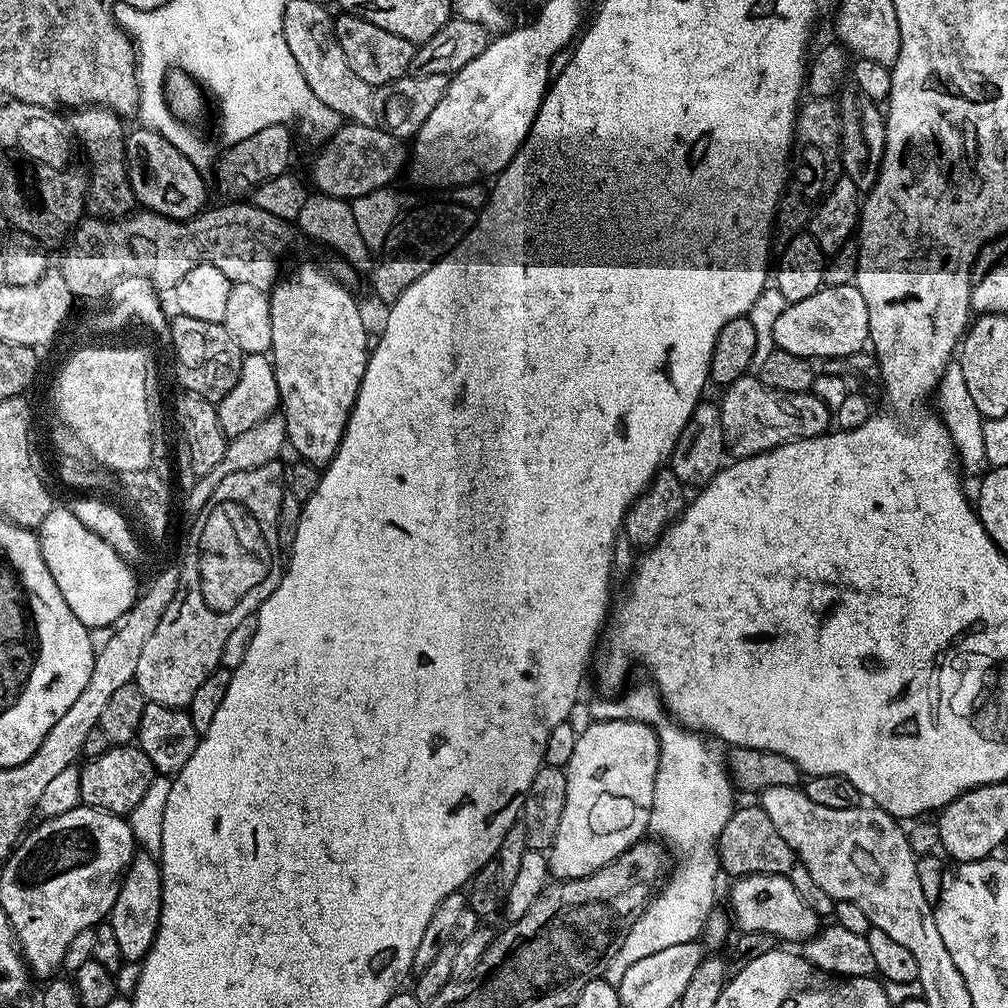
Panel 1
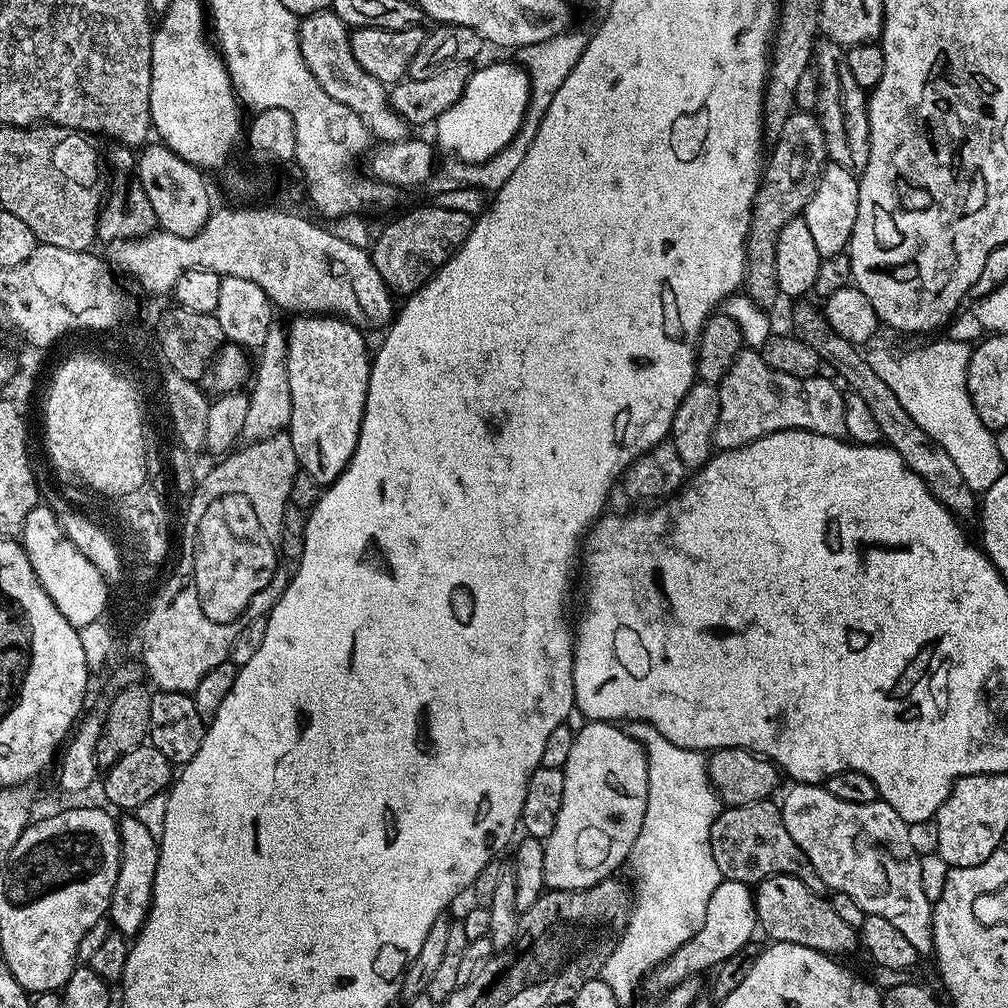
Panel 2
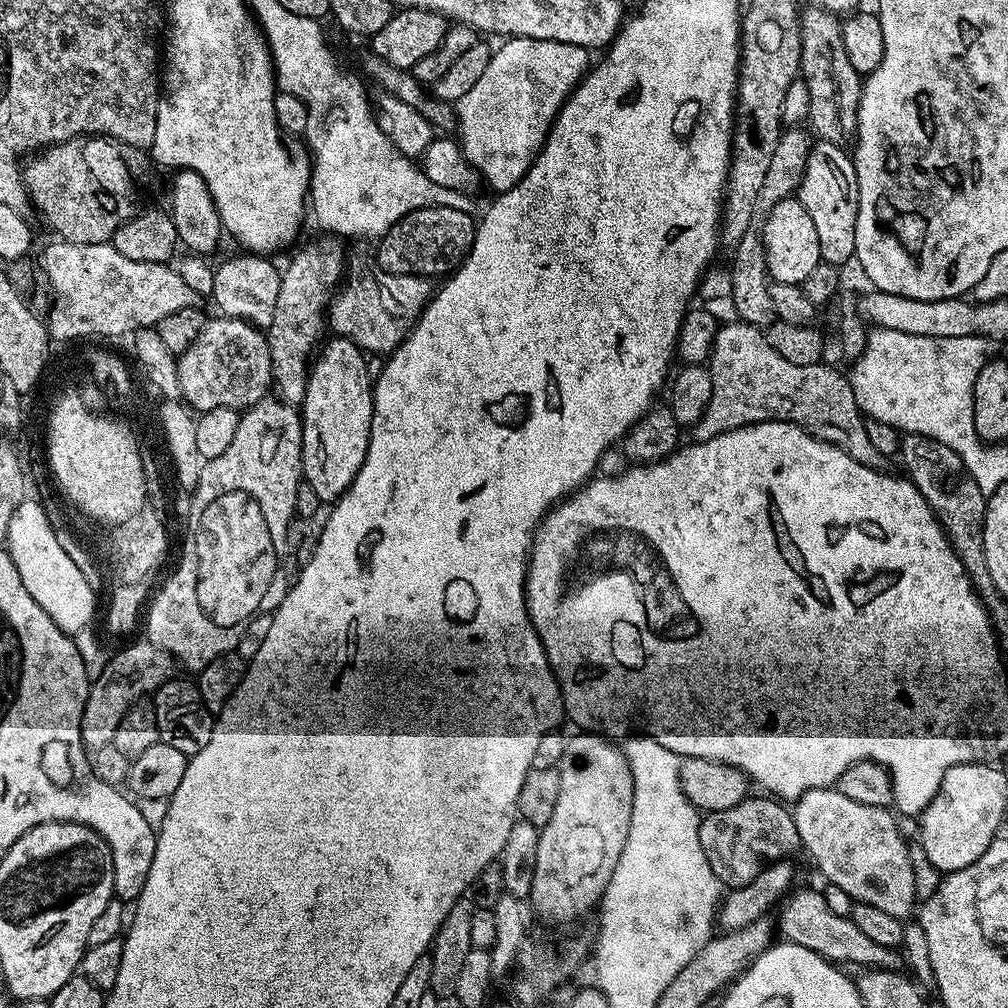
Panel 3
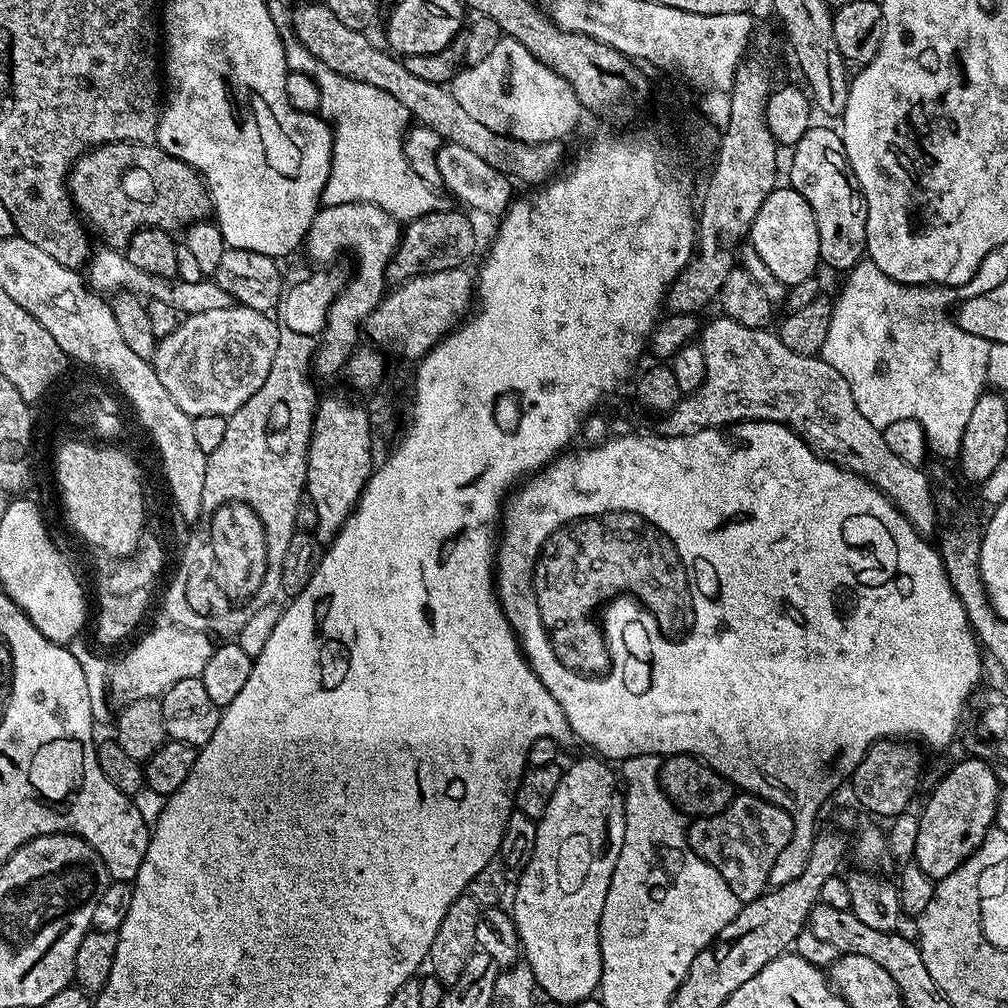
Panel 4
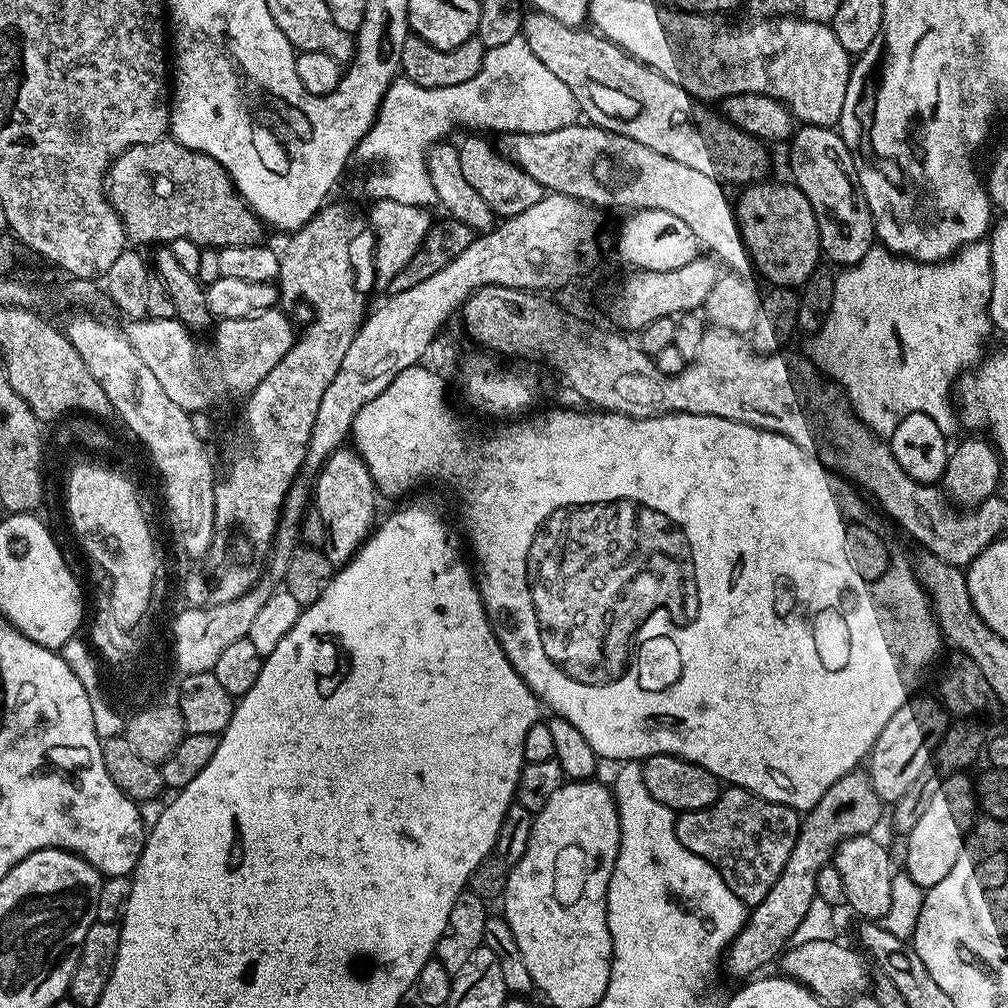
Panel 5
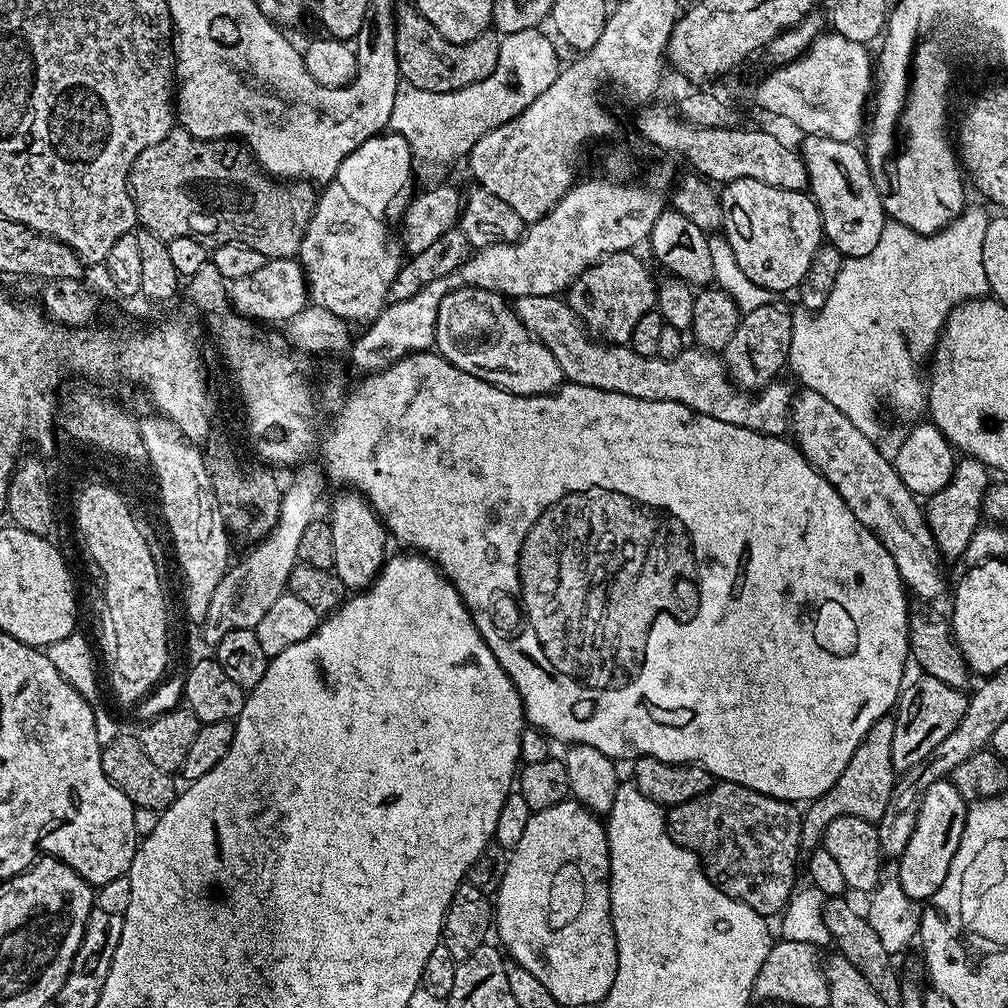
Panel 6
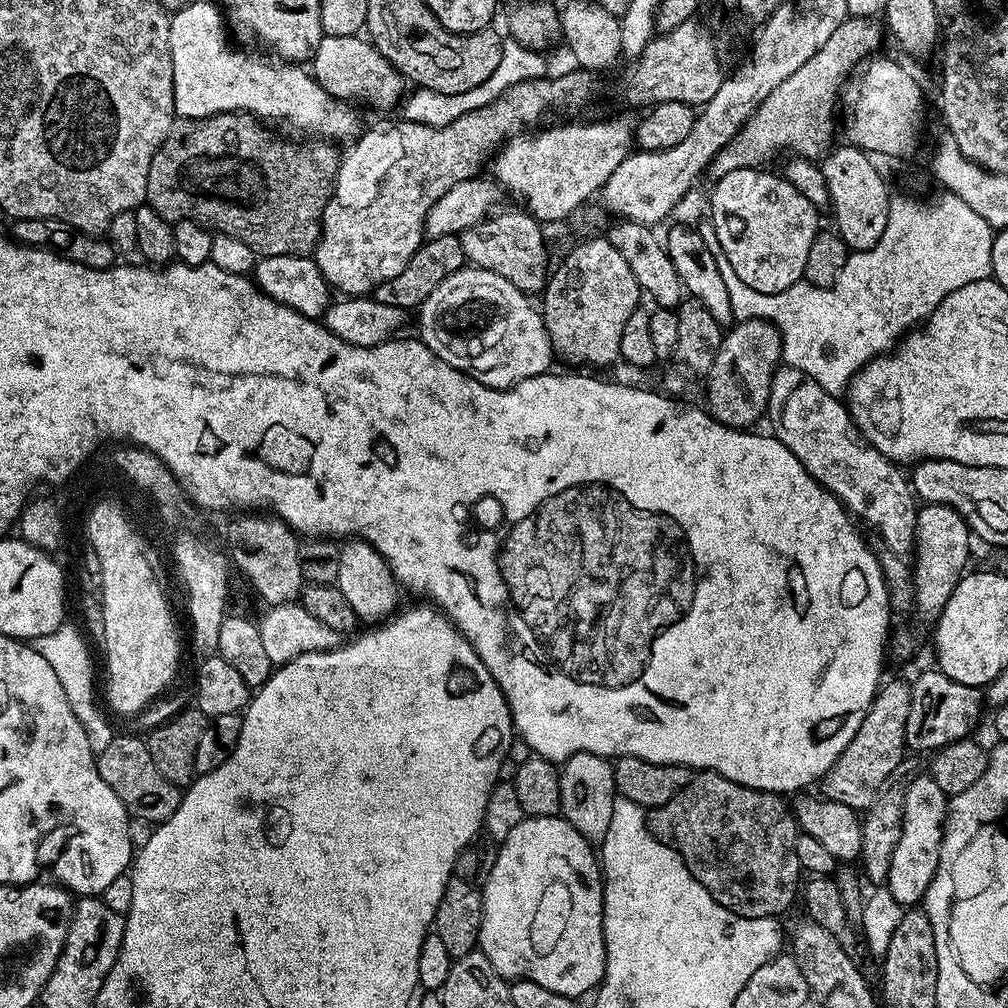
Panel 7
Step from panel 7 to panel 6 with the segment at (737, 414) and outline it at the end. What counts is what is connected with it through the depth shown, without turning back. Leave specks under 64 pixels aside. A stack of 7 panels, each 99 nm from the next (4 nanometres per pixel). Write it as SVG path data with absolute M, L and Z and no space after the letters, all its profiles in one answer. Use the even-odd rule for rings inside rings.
M777 303L763 304L741 315L741 320L731 335L727 346L722 349L722 359L729 379L736 387L747 392L756 392L768 383L775 381L775 376L787 365L790 348L790 334L792 333L792 317L788 310L778 307Z

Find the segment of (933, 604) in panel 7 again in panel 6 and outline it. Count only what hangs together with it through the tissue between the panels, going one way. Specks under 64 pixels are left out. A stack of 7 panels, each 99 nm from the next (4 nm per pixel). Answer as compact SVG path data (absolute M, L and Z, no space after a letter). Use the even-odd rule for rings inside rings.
M960 458L956 461L956 469L952 471L950 482L942 486L932 496L927 497L922 511L924 519L928 521L928 529L945 561L959 561L964 555L970 538L974 538L977 528L982 524L982 507L984 493L990 483L989 469L981 460Z

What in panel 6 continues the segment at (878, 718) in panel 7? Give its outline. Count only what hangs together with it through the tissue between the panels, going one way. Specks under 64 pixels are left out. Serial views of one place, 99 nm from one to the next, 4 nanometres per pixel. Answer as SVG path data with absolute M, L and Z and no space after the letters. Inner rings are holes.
M891 715L883 716L860 740L854 750L846 770L818 799L807 805L808 813L803 813L800 821L800 847L811 850L824 839L824 830L834 818L853 816L863 820L877 821L886 812L886 802L890 802L890 794L894 783L892 759L890 758L890 742L894 740L894 719Z

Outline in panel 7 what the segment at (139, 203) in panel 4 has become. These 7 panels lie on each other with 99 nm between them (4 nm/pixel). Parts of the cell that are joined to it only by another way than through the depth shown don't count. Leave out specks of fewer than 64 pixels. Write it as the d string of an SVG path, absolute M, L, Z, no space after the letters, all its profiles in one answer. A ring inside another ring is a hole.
M223 112L217 116L207 116L204 120L177 119L173 123L172 131L164 139L164 145L156 151L154 158L150 162L147 203L169 222L193 220L203 224L205 228L213 233L225 232L234 238L242 238L242 242L246 242L246 246L250 246L261 257L302 256L311 253L316 245L320 243L324 212L333 199L336 178L340 175L341 153L339 151L336 153L337 145L327 140L319 138L308 138L303 142L293 142L288 138L279 140L278 137L271 136L267 130L269 131L251 112Z

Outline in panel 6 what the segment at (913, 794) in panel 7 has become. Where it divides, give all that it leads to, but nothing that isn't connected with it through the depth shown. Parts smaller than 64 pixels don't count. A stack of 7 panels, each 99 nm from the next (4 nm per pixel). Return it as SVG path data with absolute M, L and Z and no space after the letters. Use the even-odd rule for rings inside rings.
M945 778L934 782L924 791L920 798L920 809L916 811L914 834L910 834L910 842L906 842L906 850L898 858L900 864L898 879L902 890L906 890L906 894L910 894L912 900L931 901L942 886L942 882L946 882L950 862L964 833L967 813L968 804L962 798L962 794L958 794L951 779Z

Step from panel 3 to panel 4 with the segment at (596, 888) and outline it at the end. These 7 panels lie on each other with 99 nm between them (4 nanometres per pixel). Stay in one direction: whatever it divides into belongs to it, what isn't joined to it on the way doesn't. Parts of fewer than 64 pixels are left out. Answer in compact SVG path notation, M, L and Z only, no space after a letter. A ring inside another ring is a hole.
M588 754L585 760L576 760L569 768L565 767L558 790L554 790L554 798L550 798L546 814L542 814L537 823L534 854L530 854L530 862L519 869L520 881L517 884L515 881L510 896L510 911L523 959L533 971L537 989L541 993L544 991L543 995L557 1005L574 1006L597 995L602 978L602 906L606 906L606 890L610 890L610 878L614 874L614 866L618 866L618 854L622 854L625 838L624 794L613 765Z

